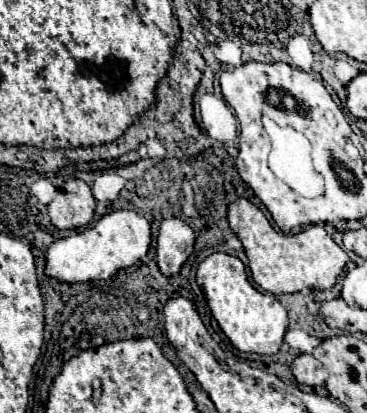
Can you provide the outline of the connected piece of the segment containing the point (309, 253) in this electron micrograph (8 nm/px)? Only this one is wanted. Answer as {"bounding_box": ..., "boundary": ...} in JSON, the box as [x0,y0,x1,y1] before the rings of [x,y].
{"bounding_box":[227,198,349,294],"boundary":[[[239,198],[237,202],[229,204],[227,220],[231,230],[243,242],[253,280],[267,292],[283,294],[299,292],[303,288],[329,290],[335,286],[339,274],[349,262],[345,250],[335,244],[335,240],[325,232],[323,226],[311,226],[299,234],[283,234],[275,230],[263,216],[263,212],[247,198]]]}

